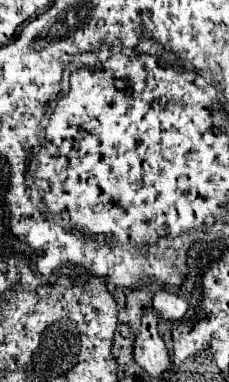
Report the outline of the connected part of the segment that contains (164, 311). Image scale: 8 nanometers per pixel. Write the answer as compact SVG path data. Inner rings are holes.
M161 289L161 291L157 291L153 295L153 307L159 311L159 315L163 319L179 321L185 315L185 311L187 311L187 301L175 291Z

